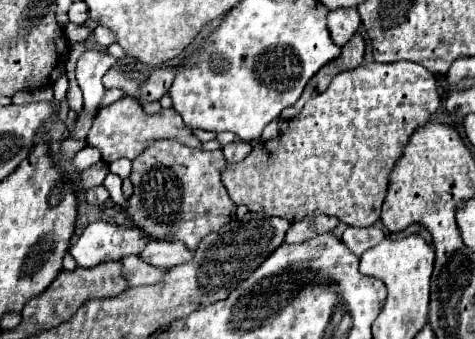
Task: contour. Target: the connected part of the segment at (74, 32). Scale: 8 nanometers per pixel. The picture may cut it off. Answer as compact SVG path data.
M68 24L66 26L66 36L70 38L70 40L74 40L74 42L84 42L88 36L90 36L90 32L92 30L88 30L86 26L76 26L76 24Z

